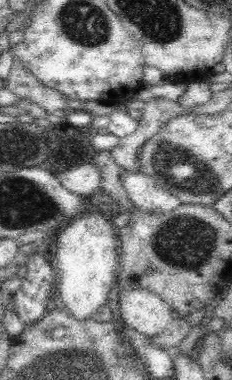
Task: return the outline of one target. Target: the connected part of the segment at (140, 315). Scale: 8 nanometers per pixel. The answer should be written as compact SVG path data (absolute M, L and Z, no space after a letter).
M142 288L120 289L118 305L123 323L148 337L164 331L176 316L159 295Z

